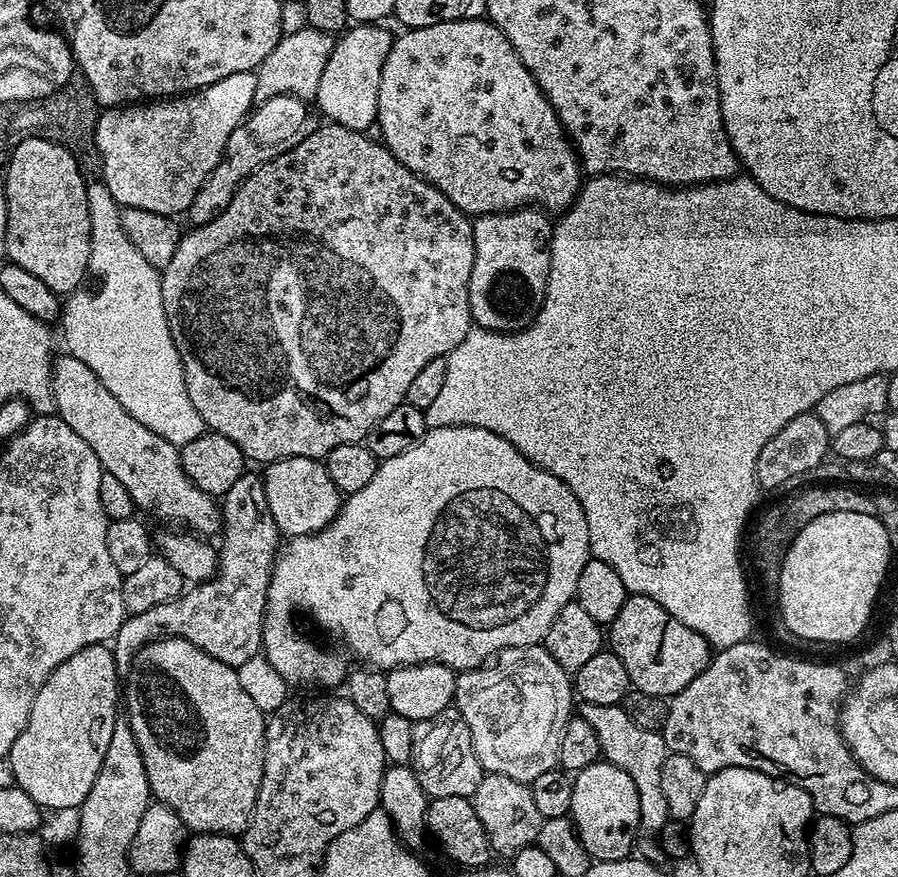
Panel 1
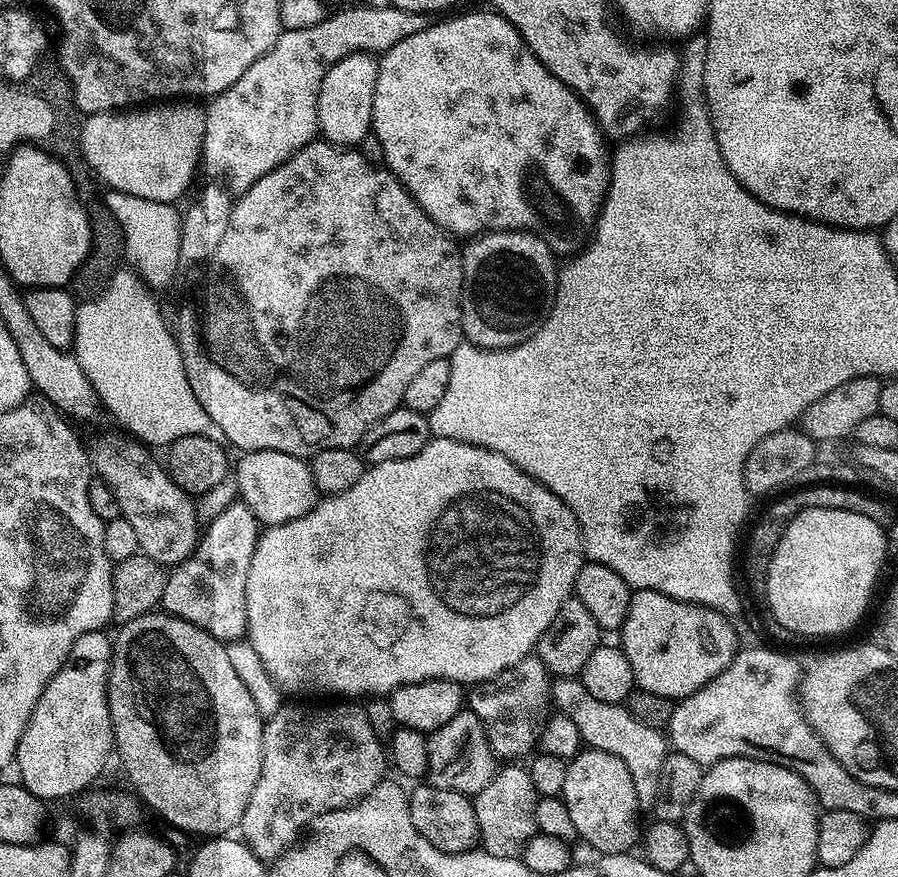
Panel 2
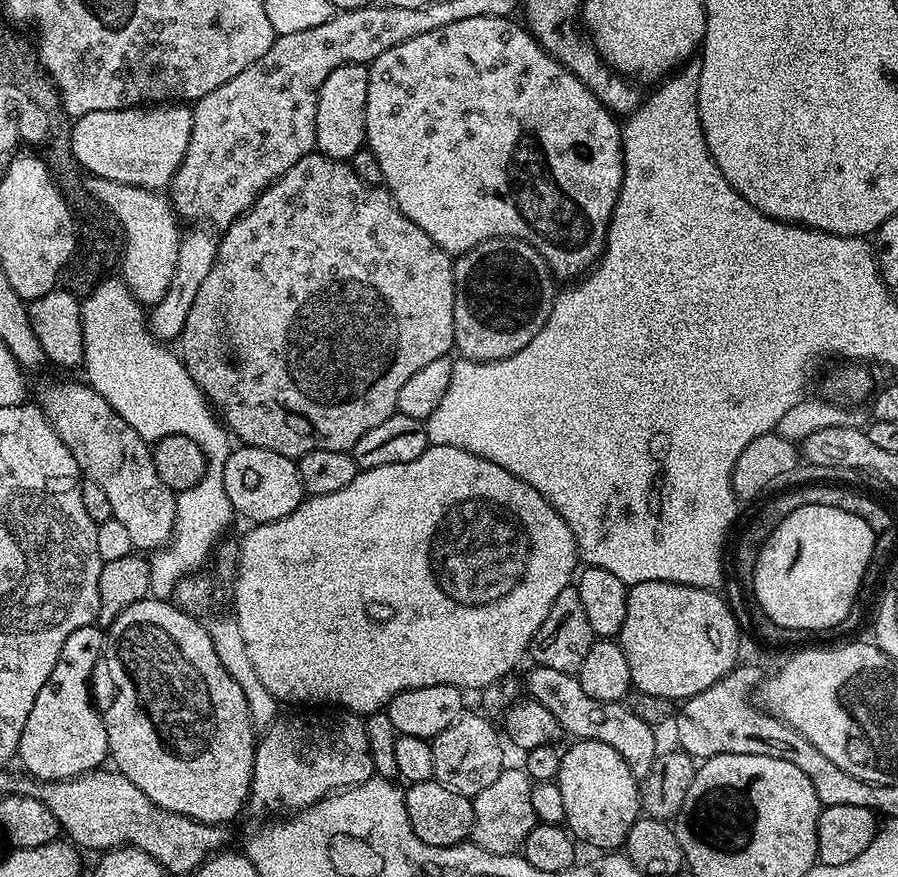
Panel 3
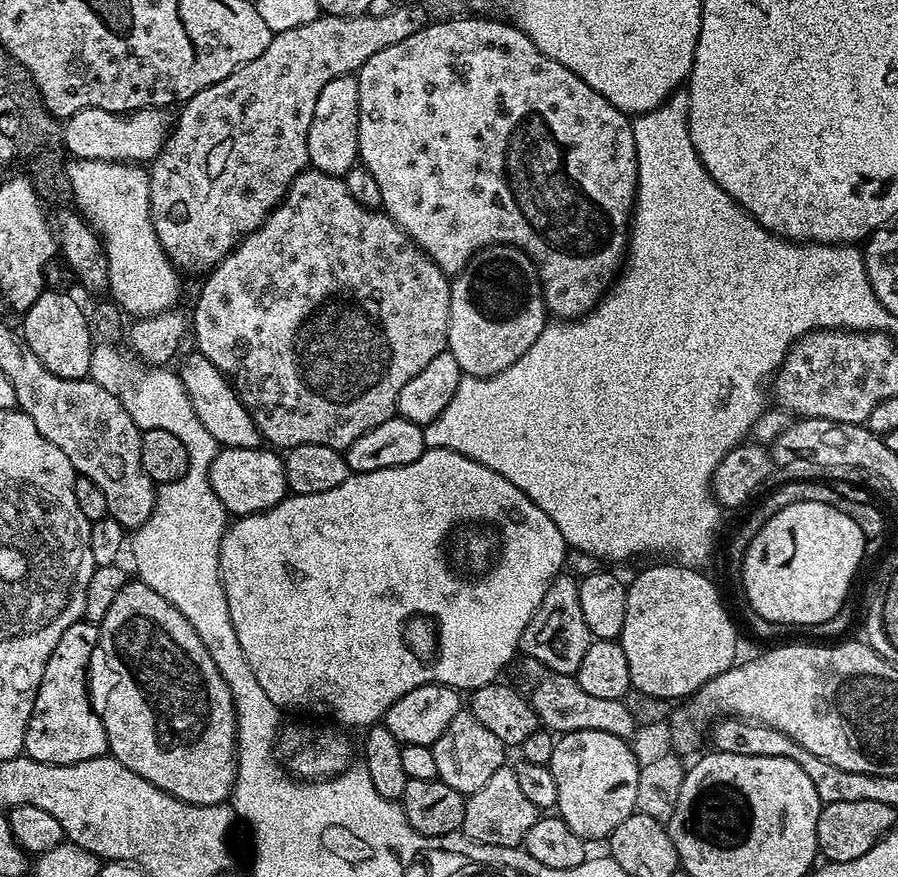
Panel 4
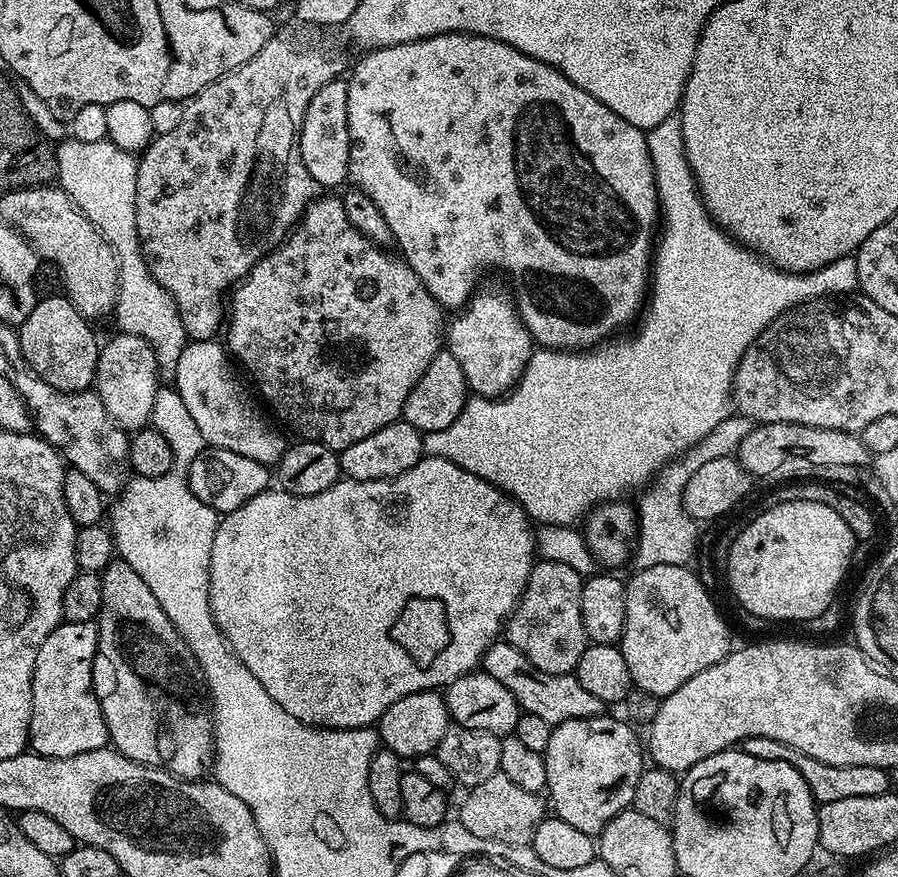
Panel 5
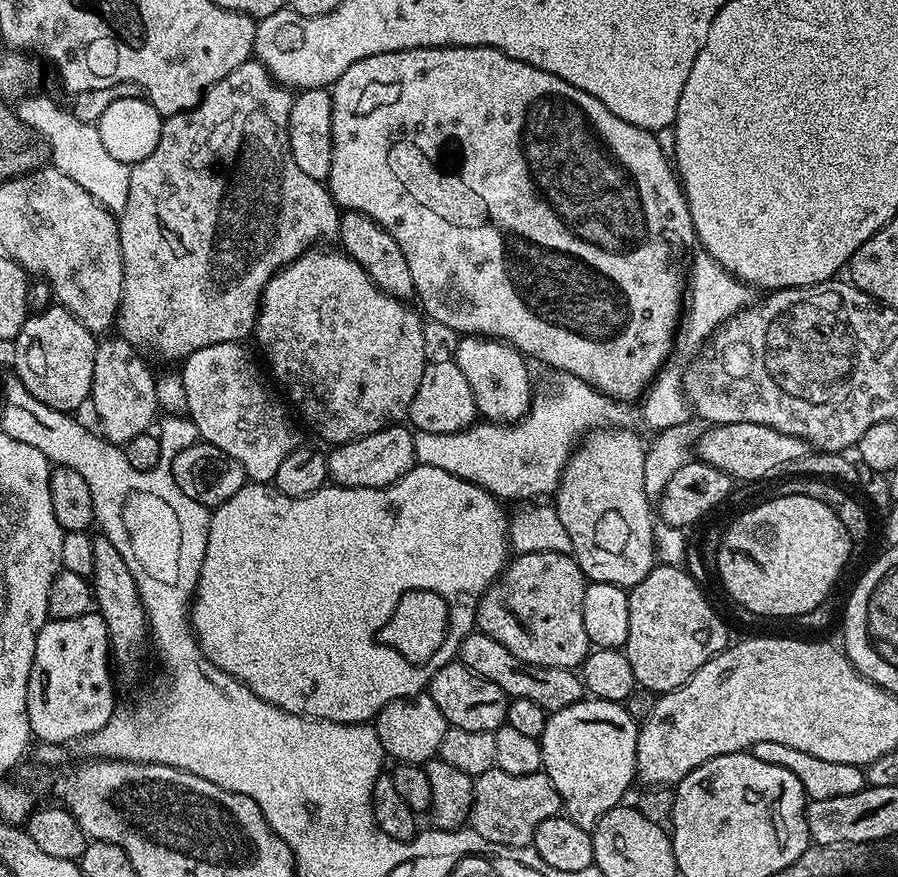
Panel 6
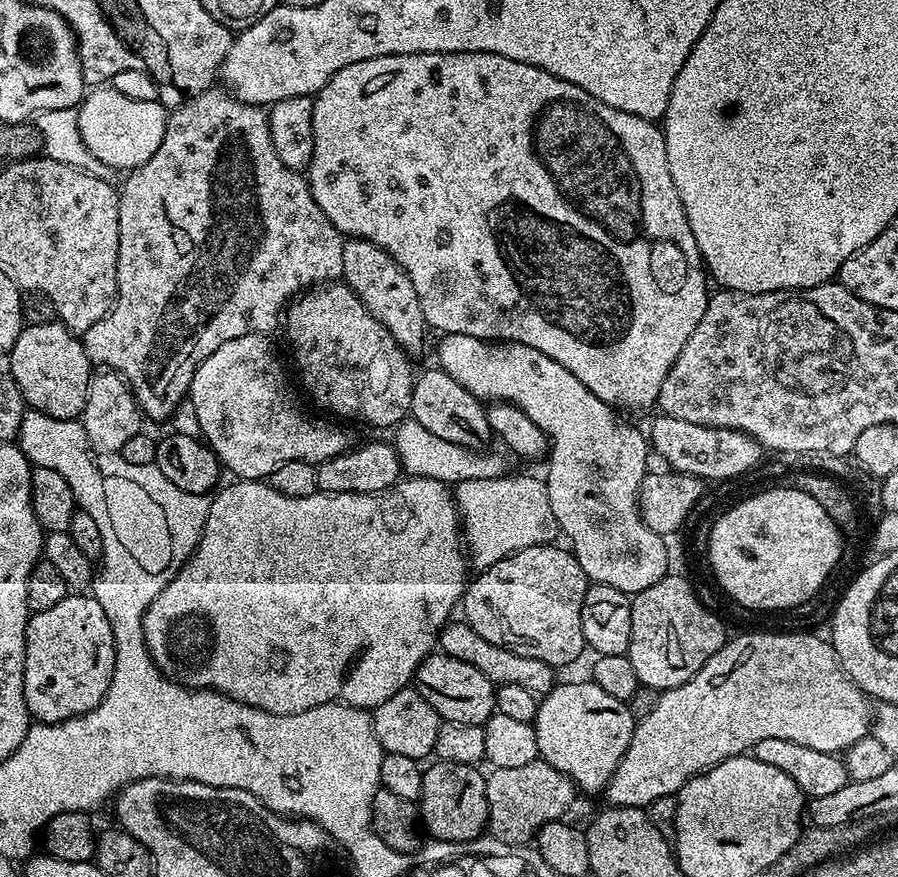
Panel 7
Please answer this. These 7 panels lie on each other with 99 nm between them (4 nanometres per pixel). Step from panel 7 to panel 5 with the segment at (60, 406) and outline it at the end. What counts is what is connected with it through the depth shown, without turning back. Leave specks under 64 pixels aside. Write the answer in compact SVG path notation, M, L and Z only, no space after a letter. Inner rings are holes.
M67 295L48 296L37 299L34 310L30 310L30 318L18 325L20 349L25 362L33 371L42 377L50 386L63 392L87 392L93 387L96 378L96 367L100 357L101 345L96 344L96 336L92 333L93 325L79 312Z

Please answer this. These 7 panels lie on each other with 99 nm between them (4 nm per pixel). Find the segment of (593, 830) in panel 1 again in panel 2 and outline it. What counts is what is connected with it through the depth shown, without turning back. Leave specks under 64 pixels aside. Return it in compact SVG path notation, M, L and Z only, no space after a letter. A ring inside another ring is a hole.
M585 747L573 760L567 761L567 765L562 799L566 810L570 810L577 837L581 841L584 839L596 854L618 856L631 853L642 836L642 824L640 828L640 820L636 817L641 815L642 809L626 762L614 758L614 754Z

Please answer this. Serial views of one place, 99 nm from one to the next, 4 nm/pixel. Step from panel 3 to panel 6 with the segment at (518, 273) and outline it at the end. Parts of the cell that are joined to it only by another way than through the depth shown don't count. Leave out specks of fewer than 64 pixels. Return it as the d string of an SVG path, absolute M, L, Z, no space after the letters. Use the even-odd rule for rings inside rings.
M464 334L457 340L460 341L456 344L454 359L462 374L466 374L466 383L470 386L470 394L474 394L477 413L485 421L497 424L510 424L528 415L528 411L532 409L534 387L532 388L532 380L528 377L530 364L524 353L518 351L513 344L507 344L505 340L494 340L486 336Z

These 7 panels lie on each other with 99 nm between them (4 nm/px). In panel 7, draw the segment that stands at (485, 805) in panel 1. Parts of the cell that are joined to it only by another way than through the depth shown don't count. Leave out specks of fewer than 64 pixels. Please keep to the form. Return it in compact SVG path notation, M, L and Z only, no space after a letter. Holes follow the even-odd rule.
M539 758L526 766L492 768L486 776L487 831L493 840L511 845L531 845L542 826L561 819L564 808L578 796L572 779Z

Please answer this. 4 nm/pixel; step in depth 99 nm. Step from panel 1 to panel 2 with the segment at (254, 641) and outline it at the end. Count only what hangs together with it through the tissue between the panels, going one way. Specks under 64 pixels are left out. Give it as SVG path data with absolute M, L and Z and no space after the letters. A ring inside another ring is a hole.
M233 502L230 506L226 506L226 510L215 513L211 517L213 520L207 521L206 527L203 529L202 535L196 542L196 549L192 552L192 555L186 557L181 564L175 565L168 572L168 581L166 582L166 590L162 594L160 604L162 605L163 611L167 612L169 616L177 616L182 618L186 622L190 622L194 626L198 626L202 630L206 630L214 638L223 640L225 642L240 642L245 639L248 631L248 619L246 618L246 574L250 574L250 558L254 558L254 550L256 549L256 543L260 537L262 531L262 525L256 516L250 510L250 506L243 502Z

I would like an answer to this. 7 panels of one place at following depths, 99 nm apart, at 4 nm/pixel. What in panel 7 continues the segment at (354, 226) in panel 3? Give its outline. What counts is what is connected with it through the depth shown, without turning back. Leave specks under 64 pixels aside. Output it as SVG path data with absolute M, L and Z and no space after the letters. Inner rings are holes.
M336 282L331 286L321 287L317 292L320 292L317 296L305 295L297 299L286 316L292 356L296 359L296 368L300 371L300 380L304 383L305 390L312 395L312 400L318 407L333 412L328 413L333 417L345 416L348 420L361 420L376 428L391 429L412 410L413 361L408 353L400 349L398 342L385 330L382 322L375 320L370 310L366 310L366 306L347 284Z

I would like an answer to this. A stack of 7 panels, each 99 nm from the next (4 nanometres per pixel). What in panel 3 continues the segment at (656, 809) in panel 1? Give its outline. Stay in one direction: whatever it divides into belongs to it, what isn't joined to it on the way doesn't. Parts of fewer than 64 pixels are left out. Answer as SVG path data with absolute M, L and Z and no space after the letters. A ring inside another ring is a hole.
M536 664L528 672L527 695L537 700L554 718L558 718L561 729L568 732L576 740L597 740L606 742L622 754L622 758L630 766L637 781L643 782L650 774L658 755L654 728L638 718L637 714L628 709L627 703L613 702L590 698L586 690L582 690L579 679L571 672L550 670L550 666Z

